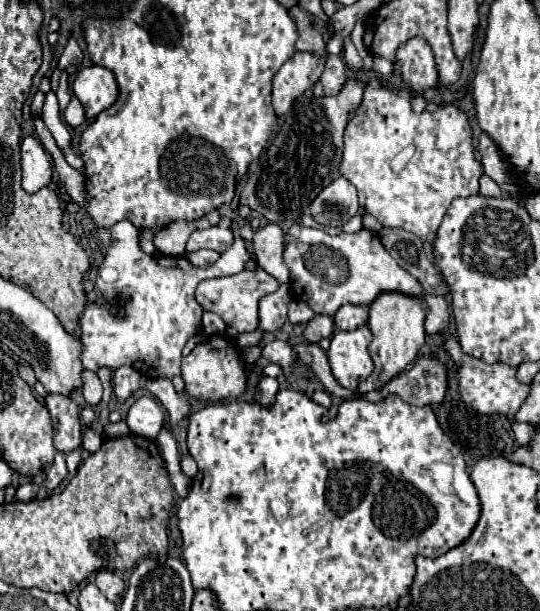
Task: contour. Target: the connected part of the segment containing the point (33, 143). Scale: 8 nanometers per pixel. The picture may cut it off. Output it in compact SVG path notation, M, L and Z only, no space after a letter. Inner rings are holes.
M25 136L21 142L21 172L23 172L23 190L39 192L51 184L51 160L43 144L35 136Z

